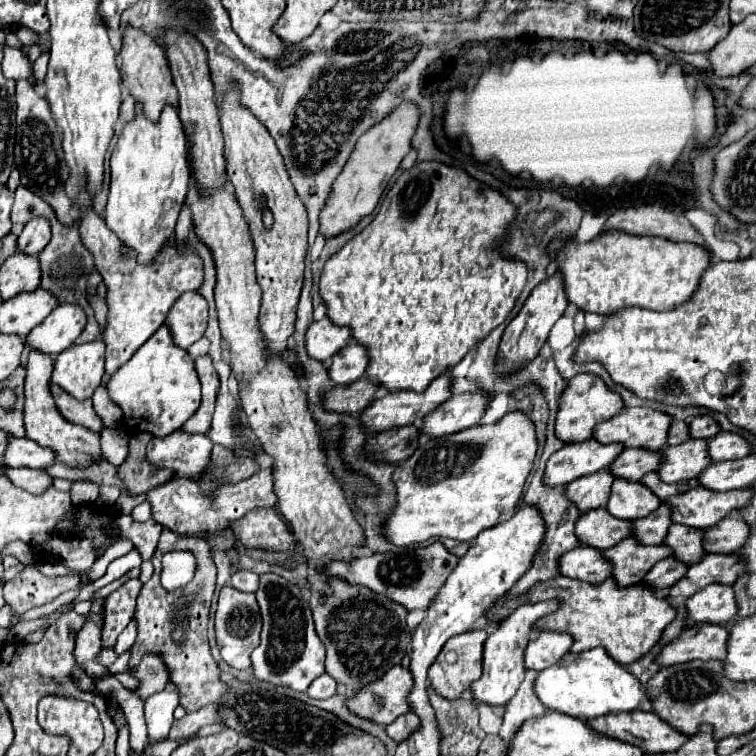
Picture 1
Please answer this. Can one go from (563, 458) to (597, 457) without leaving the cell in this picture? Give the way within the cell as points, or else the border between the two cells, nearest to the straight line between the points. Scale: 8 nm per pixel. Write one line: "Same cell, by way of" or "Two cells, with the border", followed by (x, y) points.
Same cell, by way of (568, 454)

